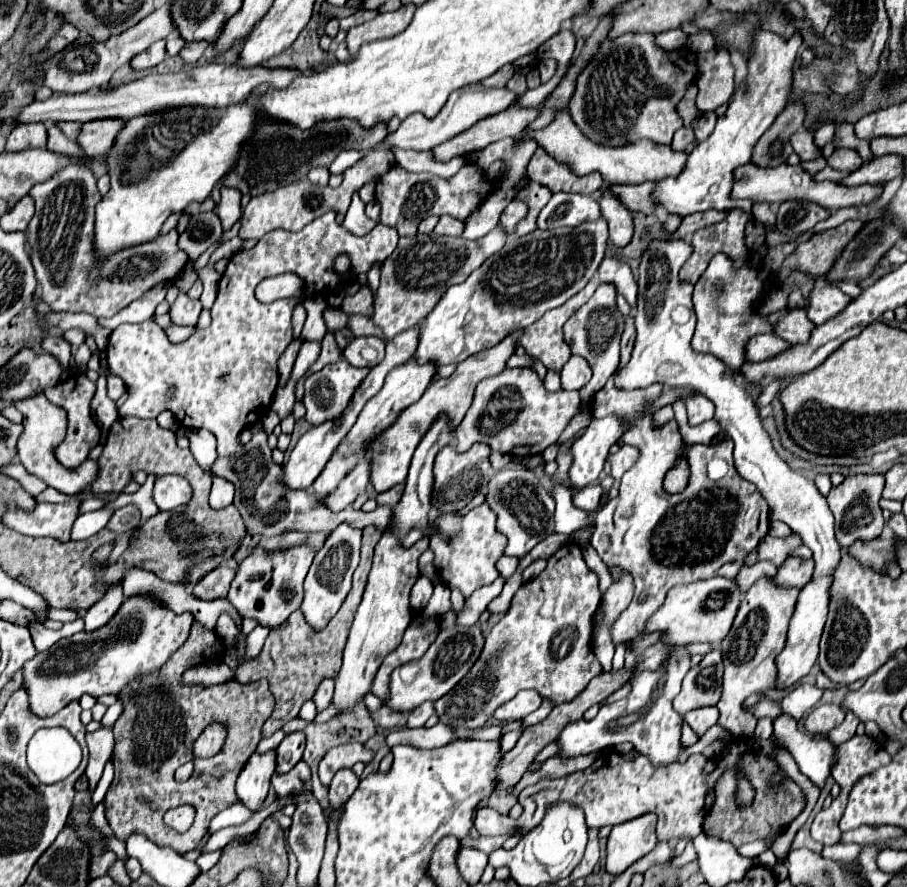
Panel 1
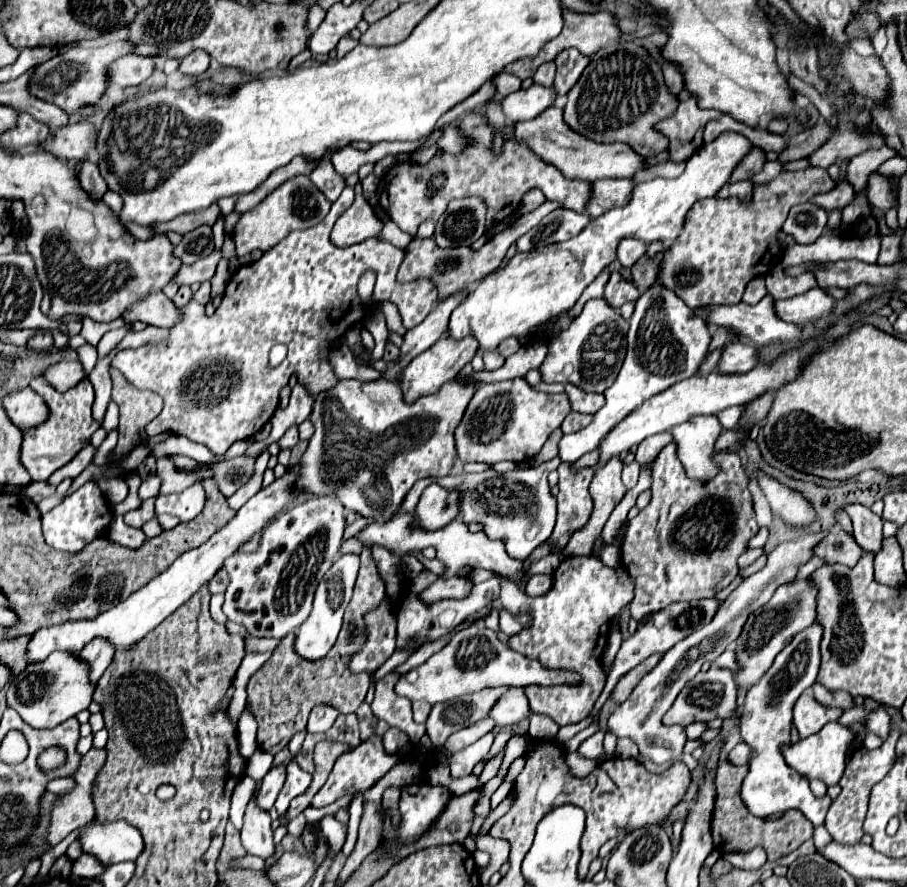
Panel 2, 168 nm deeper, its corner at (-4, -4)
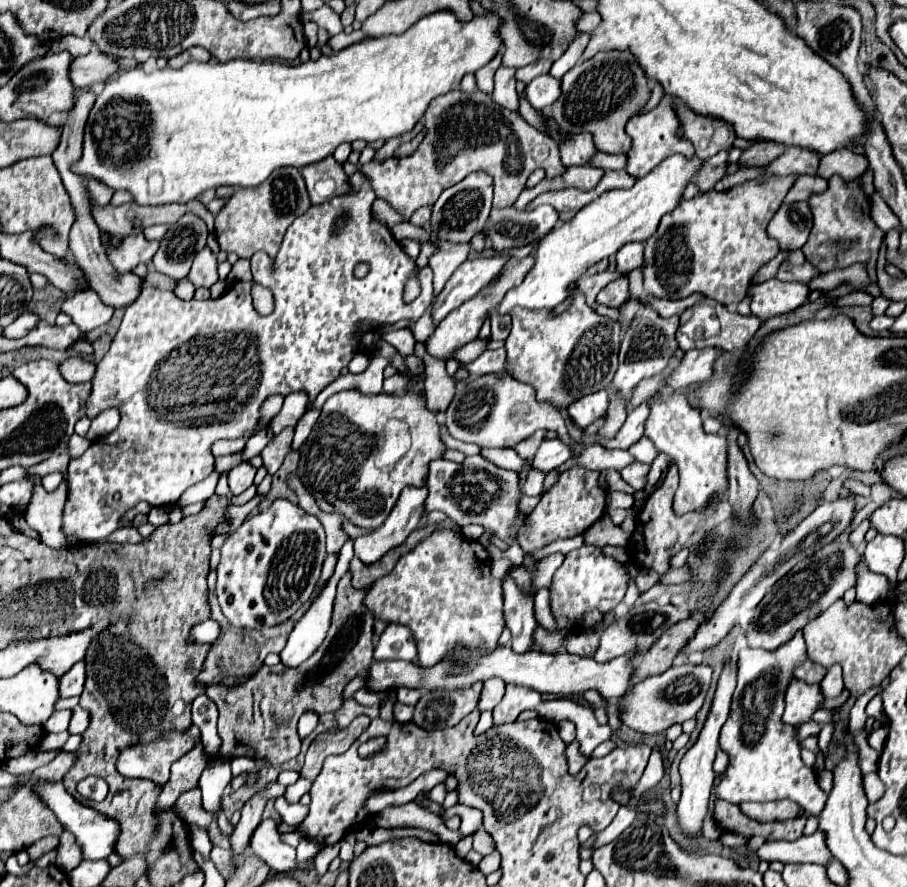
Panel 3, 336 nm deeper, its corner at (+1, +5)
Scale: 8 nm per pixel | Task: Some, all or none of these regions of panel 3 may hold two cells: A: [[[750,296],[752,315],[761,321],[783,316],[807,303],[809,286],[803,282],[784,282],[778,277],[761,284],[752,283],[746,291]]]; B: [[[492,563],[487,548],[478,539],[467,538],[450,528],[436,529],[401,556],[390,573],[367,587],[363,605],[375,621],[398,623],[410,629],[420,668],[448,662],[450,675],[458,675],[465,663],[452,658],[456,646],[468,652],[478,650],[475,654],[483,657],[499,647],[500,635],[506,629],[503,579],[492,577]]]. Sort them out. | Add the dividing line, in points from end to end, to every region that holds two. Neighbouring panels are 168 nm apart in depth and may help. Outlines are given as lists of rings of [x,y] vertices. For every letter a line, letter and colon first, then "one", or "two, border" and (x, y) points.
A: one
B: one

